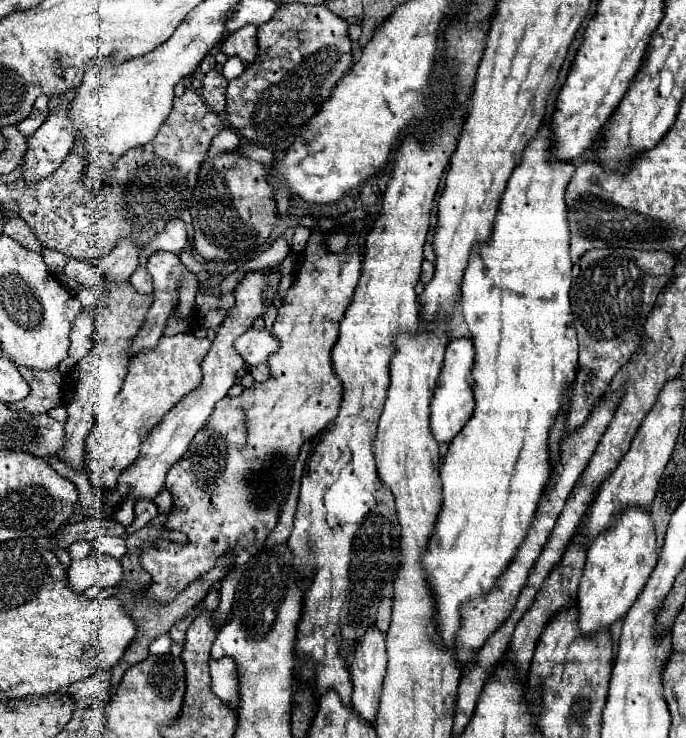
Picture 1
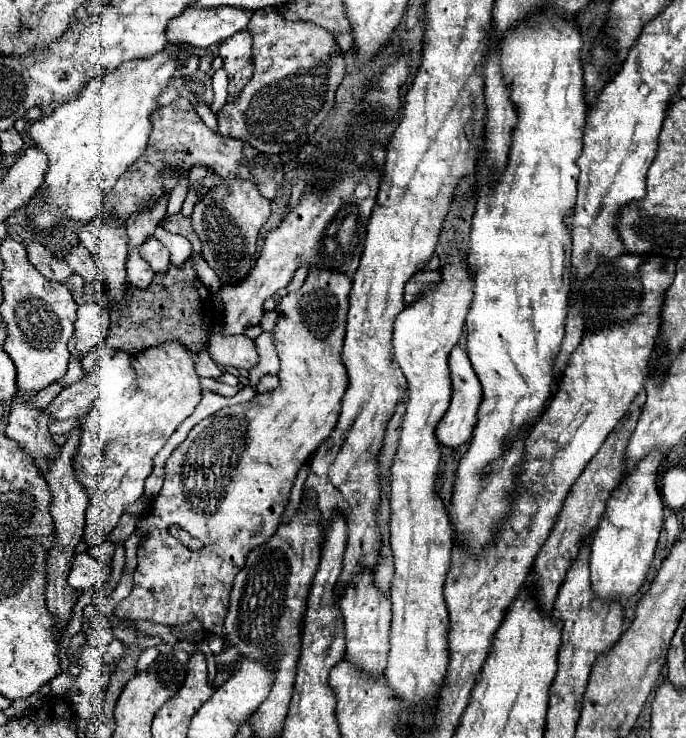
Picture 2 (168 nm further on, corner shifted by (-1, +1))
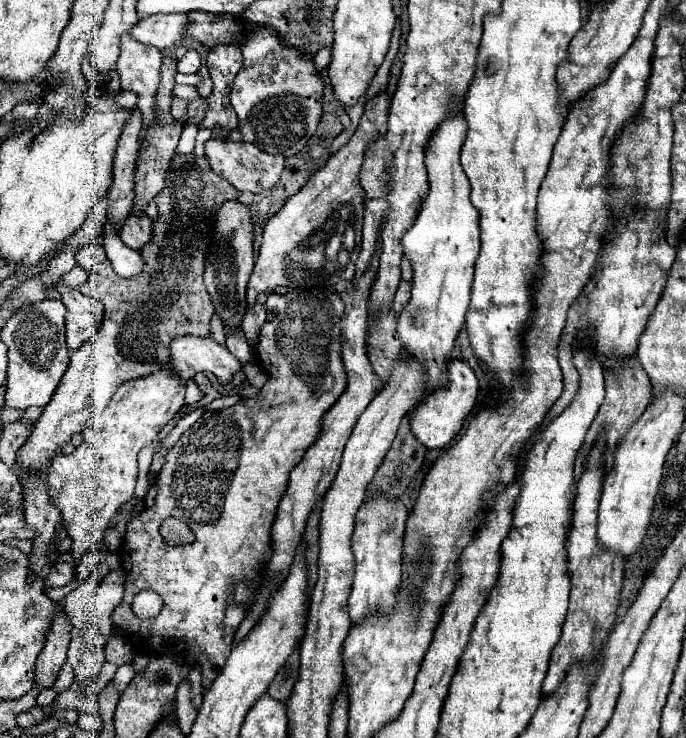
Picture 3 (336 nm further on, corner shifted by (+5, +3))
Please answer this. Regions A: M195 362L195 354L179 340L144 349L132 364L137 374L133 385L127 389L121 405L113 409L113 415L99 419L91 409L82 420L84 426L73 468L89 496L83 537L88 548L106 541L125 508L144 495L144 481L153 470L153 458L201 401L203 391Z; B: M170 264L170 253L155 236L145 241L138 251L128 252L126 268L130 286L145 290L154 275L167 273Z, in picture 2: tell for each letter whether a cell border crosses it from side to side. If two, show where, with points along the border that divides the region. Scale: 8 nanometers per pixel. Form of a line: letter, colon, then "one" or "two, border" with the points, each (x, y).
A: one
B: two, border (138, 251), (140, 256), (156, 273)

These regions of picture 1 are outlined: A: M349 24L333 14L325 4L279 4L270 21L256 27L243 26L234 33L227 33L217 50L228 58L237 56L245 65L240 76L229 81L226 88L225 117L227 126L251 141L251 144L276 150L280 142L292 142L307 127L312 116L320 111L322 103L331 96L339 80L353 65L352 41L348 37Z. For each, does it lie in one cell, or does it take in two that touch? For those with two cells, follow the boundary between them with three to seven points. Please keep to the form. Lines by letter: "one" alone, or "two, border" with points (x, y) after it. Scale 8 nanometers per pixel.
A: two, border (257, 27), (257, 53), (255, 58), (245, 67)

